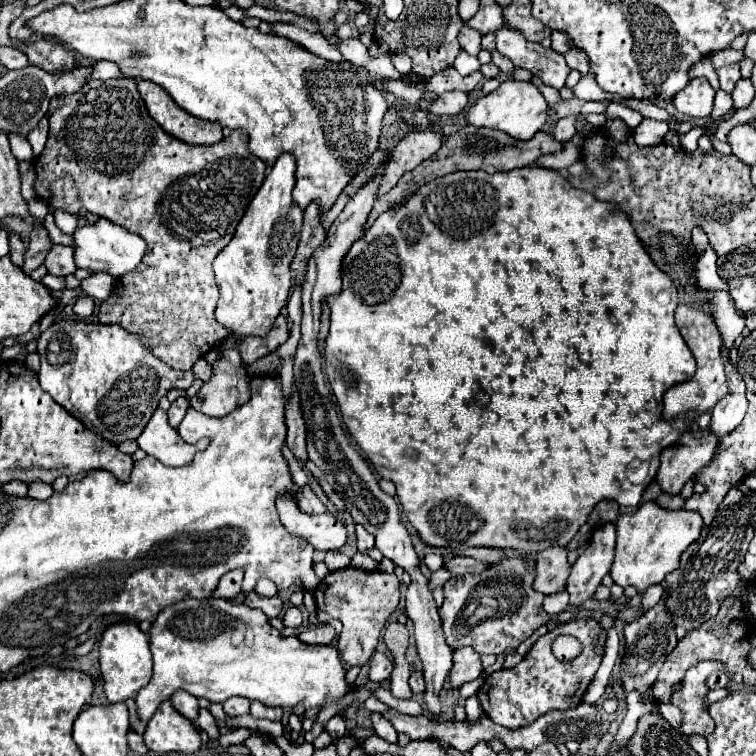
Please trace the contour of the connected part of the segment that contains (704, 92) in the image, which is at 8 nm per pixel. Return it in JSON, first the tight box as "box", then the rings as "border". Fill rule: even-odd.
{"box":[674,78,714,118],"border":[[[694,78],[688,82],[686,88],[680,90],[680,94],[674,96],[676,110],[686,118],[708,118],[712,112],[712,100],[714,90],[706,78]]]}

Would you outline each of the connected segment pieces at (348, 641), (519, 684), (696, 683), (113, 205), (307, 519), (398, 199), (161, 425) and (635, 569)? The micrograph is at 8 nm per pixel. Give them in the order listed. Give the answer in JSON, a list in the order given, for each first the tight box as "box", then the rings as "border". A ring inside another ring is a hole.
[{"box":[316,568,400,666],"border":[[[344,568],[330,572],[316,588],[318,622],[326,624],[332,618],[342,622],[342,632],[338,634],[340,658],[350,666],[364,666],[378,644],[380,630],[388,622],[390,614],[396,610],[400,600],[400,582],[396,574],[386,572],[366,572],[358,568]]]},{"box":[476,618,604,730],"border":[[[578,618],[578,620],[566,622],[566,624],[558,624],[554,630],[544,634],[532,646],[532,650],[524,656],[524,660],[520,664],[516,664],[510,670],[502,668],[502,670],[486,676],[482,688],[476,694],[486,716],[504,728],[516,730],[516,728],[524,728],[524,726],[532,724],[538,716],[542,716],[550,710],[576,708],[582,702],[582,696],[604,658],[604,648],[602,650],[596,648],[600,630],[602,630],[600,624],[592,618]],[[558,634],[572,634],[574,638],[578,638],[584,646],[584,652],[578,658],[574,658],[572,662],[556,660],[550,646]]]},{"box":[670,660,724,736],"border":[[[710,660],[692,666],[686,672],[684,688],[678,694],[670,696],[670,704],[674,704],[674,706],[678,704],[678,708],[684,712],[684,722],[682,722],[684,734],[708,736],[714,732],[714,720],[710,718],[708,708],[704,706],[704,696],[708,692],[706,678],[720,667],[724,666]]]},{"box":[34,78,266,370],"border":[[[122,78],[122,80],[90,80],[80,92],[76,94],[66,94],[66,96],[56,96],[50,100],[50,110],[48,110],[48,122],[50,122],[50,132],[48,132],[48,142],[44,146],[42,156],[34,162],[36,166],[36,194],[38,198],[42,198],[50,208],[60,208],[68,214],[76,214],[80,210],[88,210],[92,214],[98,214],[122,228],[126,228],[128,232],[140,234],[146,244],[148,244],[148,252],[144,256],[144,260],[138,264],[138,268],[122,278],[116,280],[116,286],[110,294],[110,298],[106,302],[102,302],[100,312],[98,312],[98,322],[100,324],[118,324],[124,330],[140,336],[140,340],[148,342],[148,348],[154,356],[158,356],[160,360],[164,360],[170,368],[176,370],[190,370],[194,360],[202,358],[214,344],[222,342],[224,338],[228,338],[228,330],[218,324],[214,320],[214,310],[216,310],[216,302],[218,302],[218,286],[216,286],[216,278],[212,272],[212,260],[218,256],[218,252],[232,240],[234,230],[240,222],[240,218],[244,216],[248,204],[252,202],[252,198],[256,196],[256,192],[260,190],[260,184],[264,182],[266,176],[266,166],[262,160],[258,160],[250,150],[248,150],[248,134],[244,130],[232,130],[230,138],[224,138],[218,144],[212,146],[190,146],[182,140],[176,140],[172,136],[168,136],[164,130],[160,130],[160,126],[148,116],[142,98],[138,94],[136,88],[136,80],[132,78]]]},{"box":[276,494,348,550],"border":[[[288,494],[282,496],[276,506],[280,520],[288,528],[288,532],[306,538],[316,550],[340,550],[346,544],[348,532],[340,518],[328,512],[324,516],[308,516],[296,506],[296,500],[292,500],[292,496]]]},{"box":[366,126,562,228],"border":[[[464,126],[462,130],[458,130],[456,134],[448,136],[444,142],[442,142],[442,148],[440,152],[436,152],[436,156],[424,160],[424,164],[420,164],[418,168],[414,168],[412,172],[404,174],[400,178],[400,182],[396,184],[396,188],[392,188],[388,194],[380,196],[376,202],[374,202],[374,208],[368,216],[368,222],[366,222],[366,228],[374,224],[374,220],[382,214],[382,212],[388,212],[396,206],[400,206],[406,198],[410,198],[412,194],[416,194],[420,190],[420,186],[424,186],[426,182],[438,178],[438,176],[446,176],[450,172],[460,172],[460,170],[484,170],[488,174],[494,174],[494,172],[508,172],[508,170],[514,170],[514,168],[522,168],[522,166],[534,166],[536,160],[544,154],[552,154],[552,152],[558,152],[562,150],[562,144],[556,142],[550,134],[546,132],[536,132],[536,136],[532,140],[514,140],[510,138],[508,134],[504,132],[498,132],[498,130],[492,130],[492,128],[474,128],[474,126]]]},{"box":[136,408,210,466],"border":[[[158,408],[136,442],[146,454],[158,458],[162,464],[184,466],[193,459],[194,452],[207,448],[210,440],[203,438],[196,445],[186,444],[168,424],[166,412]]]},{"box":[610,502,702,594],"border":[[[646,502],[638,506],[634,514],[620,514],[616,520],[616,552],[610,568],[614,584],[626,588],[634,586],[638,594],[644,594],[648,586],[662,584],[668,572],[680,566],[680,556],[692,540],[700,538],[702,518],[698,512],[676,510],[668,512],[656,502]]]}]

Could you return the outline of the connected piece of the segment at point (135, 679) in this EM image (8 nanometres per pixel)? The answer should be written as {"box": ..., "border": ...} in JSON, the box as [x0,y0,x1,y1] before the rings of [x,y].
{"box":[100,620,152,704],"border":[[[122,620],[110,624],[102,632],[100,640],[100,670],[104,680],[104,692],[110,704],[134,698],[140,688],[144,688],[152,678],[152,654],[148,650],[148,634],[132,624],[132,620]]]}

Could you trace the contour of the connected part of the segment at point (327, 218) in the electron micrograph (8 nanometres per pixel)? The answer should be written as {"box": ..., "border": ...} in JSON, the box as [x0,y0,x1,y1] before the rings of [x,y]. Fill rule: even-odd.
{"box":[321,192,349,232],"border":[[[342,192],[338,200],[335,202],[334,206],[331,208],[331,211],[325,212],[322,215],[321,224],[326,232],[328,232],[330,226],[332,225],[334,220],[338,217],[338,215],[341,213],[341,211],[343,210],[344,206],[347,204],[348,201],[349,196],[346,193]]]}

